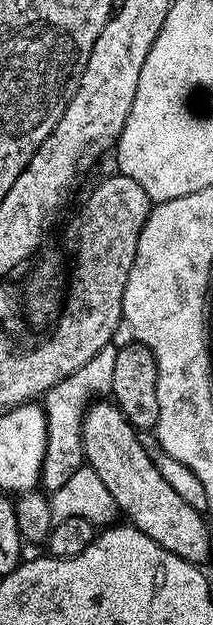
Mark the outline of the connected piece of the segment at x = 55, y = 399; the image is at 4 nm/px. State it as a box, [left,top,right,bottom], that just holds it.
[40,343,118,492]

